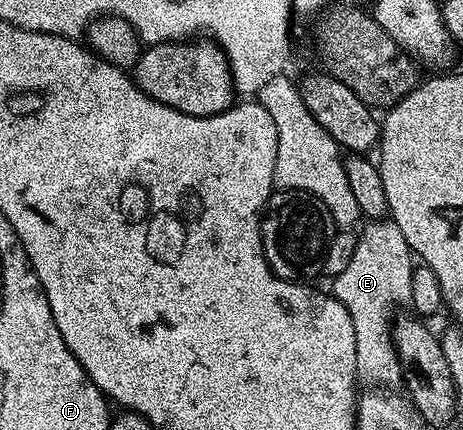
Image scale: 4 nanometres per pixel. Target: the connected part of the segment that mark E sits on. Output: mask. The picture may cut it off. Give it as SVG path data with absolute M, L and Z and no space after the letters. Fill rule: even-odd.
M391 219L370 220L365 230L360 230L357 238L357 246L355 247L355 255L351 255L351 263L347 263L347 267L343 267L343 271L339 271L337 277L332 278L331 292L334 297L339 299L339 303L343 303L343 307L347 307L347 311L351 315L351 324L355 326L355 363L357 364L357 375L362 382L368 383L373 387L397 387L402 384L403 378L401 375L401 364L397 358L397 352L393 346L393 327L392 324L395 320L395 314L398 312L397 305L403 307L409 305L409 296L411 295L411 275L415 268L415 254L409 248L407 239L403 239L403 231L399 231L399 227Z

